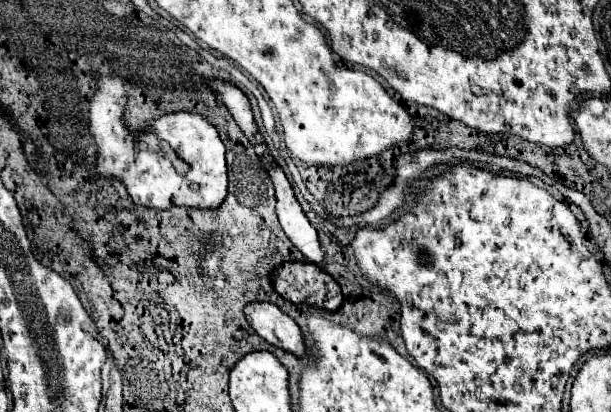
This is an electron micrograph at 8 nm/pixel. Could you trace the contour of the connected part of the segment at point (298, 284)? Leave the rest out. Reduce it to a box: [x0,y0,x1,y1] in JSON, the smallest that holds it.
[270,261,342,311]

